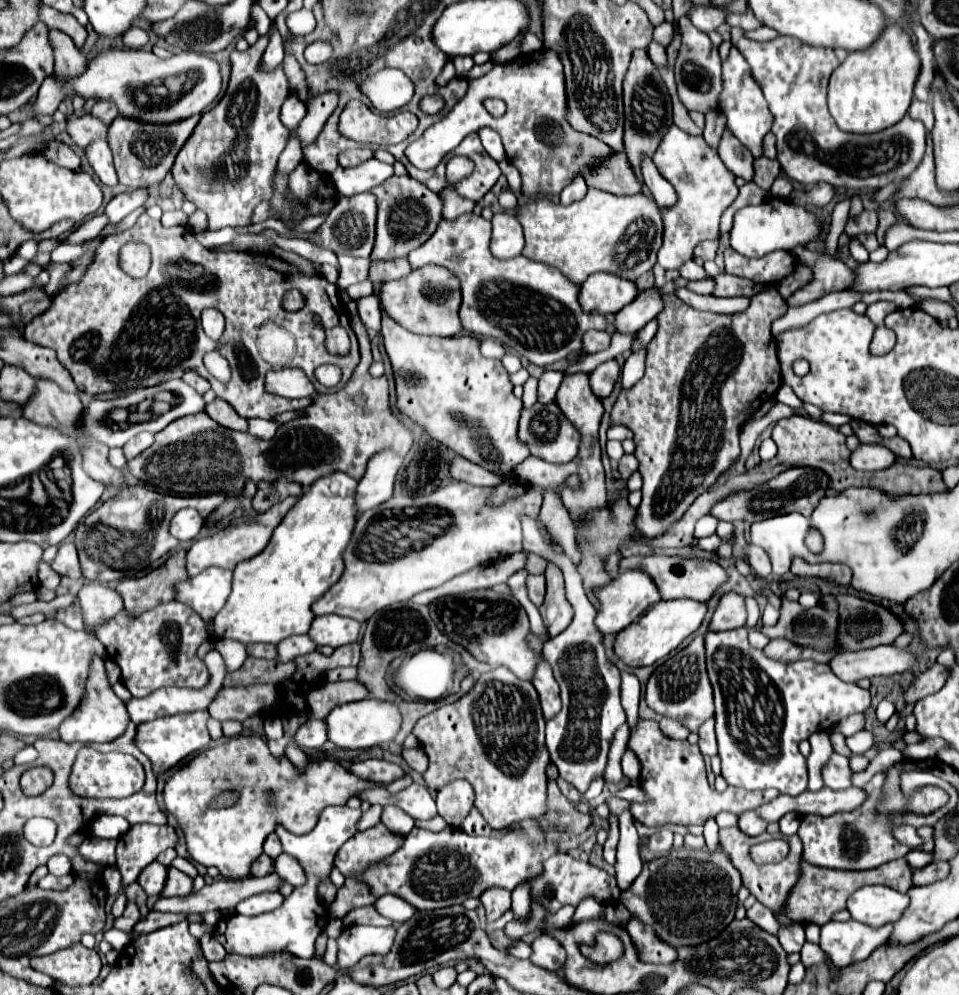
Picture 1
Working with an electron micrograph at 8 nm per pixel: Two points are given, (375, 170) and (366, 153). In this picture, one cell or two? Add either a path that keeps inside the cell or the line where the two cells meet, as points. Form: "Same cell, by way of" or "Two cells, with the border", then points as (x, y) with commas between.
Two cells, with the border (339, 166), (350, 168), (356, 165), (360, 165), (360, 163), (364, 163), (364, 161), (368, 161), (368, 159), (373, 158)

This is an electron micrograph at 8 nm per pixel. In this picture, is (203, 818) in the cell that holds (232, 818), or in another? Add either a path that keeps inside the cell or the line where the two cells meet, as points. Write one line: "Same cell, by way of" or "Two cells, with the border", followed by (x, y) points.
Same cell, by way of (217, 817)

